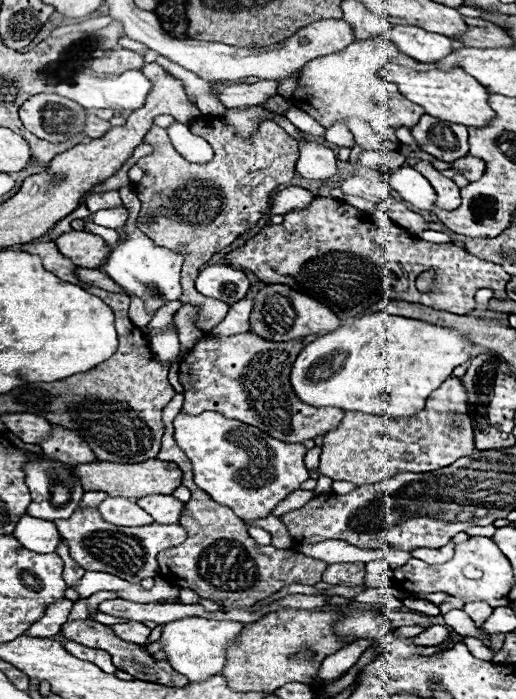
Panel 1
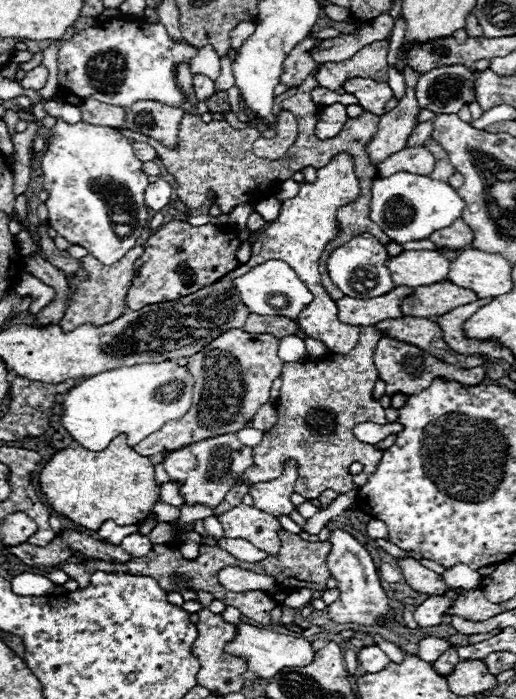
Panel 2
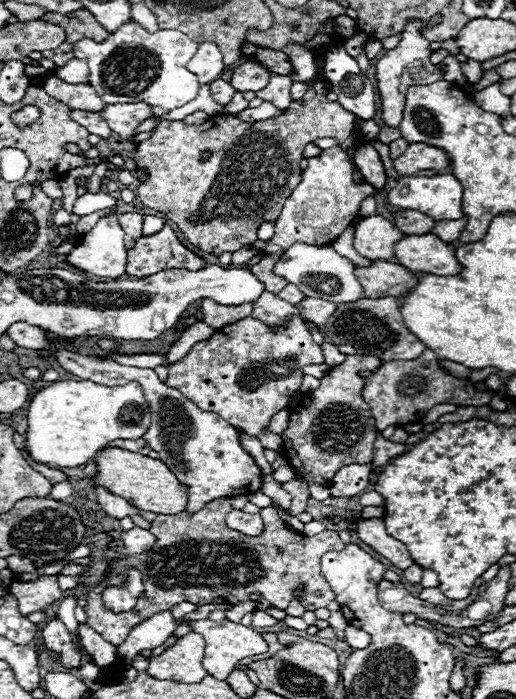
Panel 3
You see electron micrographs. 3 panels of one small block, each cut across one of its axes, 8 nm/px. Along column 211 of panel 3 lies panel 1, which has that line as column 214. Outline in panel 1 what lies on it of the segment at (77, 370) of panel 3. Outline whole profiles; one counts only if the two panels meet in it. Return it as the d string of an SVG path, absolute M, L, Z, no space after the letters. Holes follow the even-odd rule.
M180 412L174 418L174 438L194 464L194 482L198 488L242 520L266 518L280 500L308 480L304 444L276 440L250 424L224 418L218 412L202 412L196 416Z

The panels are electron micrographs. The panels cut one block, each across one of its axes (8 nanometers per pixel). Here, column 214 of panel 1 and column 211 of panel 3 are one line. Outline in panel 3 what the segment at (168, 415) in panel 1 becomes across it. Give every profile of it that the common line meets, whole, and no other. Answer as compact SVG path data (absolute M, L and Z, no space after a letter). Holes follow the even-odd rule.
M218 498L208 502L198 514L182 512L174 516L156 516L152 522L150 532L156 536L156 544L146 554L128 556L124 560L114 562L112 584L122 578L126 568L134 566L142 572L144 582L144 596L138 600L138 606L126 614L112 614L104 610L102 604L102 590L104 580L88 592L86 610L86 624L94 628L104 640L114 646L120 646L126 636L146 618L172 610L180 602L192 602L196 606L204 604L236 604L246 602L250 594L260 592L262 598L270 600L276 608L286 610L292 602L296 588L304 588L300 594L300 602L306 610L326 608L328 602L336 598L330 590L328 582L320 574L320 558L330 550L342 550L346 544L338 538L338 532L324 530L316 536L304 536L288 530L286 522L278 516L274 506L262 508L260 516L264 520L264 532L260 536L246 536L236 530L230 530L224 522L224 516L232 510L230 498ZM278 548L284 552L280 554Z

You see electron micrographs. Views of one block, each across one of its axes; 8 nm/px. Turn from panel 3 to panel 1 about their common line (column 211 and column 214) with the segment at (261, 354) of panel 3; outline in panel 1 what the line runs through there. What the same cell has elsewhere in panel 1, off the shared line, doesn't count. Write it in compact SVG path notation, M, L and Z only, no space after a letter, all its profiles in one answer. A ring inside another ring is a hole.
M252 332L226 338L206 334L180 362L180 382L184 386L182 412L220 412L226 418L256 426L282 442L306 442L336 430L344 416L342 410L306 406L292 392L290 370L302 348L302 340L266 342Z

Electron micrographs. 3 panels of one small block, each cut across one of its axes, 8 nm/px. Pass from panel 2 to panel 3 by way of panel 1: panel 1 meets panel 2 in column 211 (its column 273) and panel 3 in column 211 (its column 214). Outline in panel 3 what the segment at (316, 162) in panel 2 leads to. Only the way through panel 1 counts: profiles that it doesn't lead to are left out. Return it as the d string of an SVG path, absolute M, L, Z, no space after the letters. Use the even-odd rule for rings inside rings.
M308 82L308 90L304 98L294 100L282 116L260 120L254 124L242 122L236 116L218 114L206 120L200 126L188 126L182 120L164 120L158 124L154 134L148 140L136 144L130 152L136 168L148 172L146 182L140 182L136 196L148 208L164 212L176 226L184 232L190 244L196 248L220 256L222 252L236 252L244 244L252 244L256 240L258 226L266 220L276 220L286 198L300 182L300 160L304 146L314 142L316 138L336 138L338 144L354 158L354 152L360 142L360 134L356 130L354 114L342 110L338 102L326 100L326 84L324 82ZM210 150L210 158L202 160L202 152ZM210 298L202 300L202 314L204 322L210 324L212 328L222 328L228 324L234 324L242 318L248 318L252 314L252 304L242 304L242 306L218 306L216 302L210 302Z

